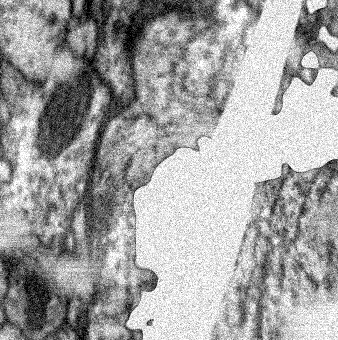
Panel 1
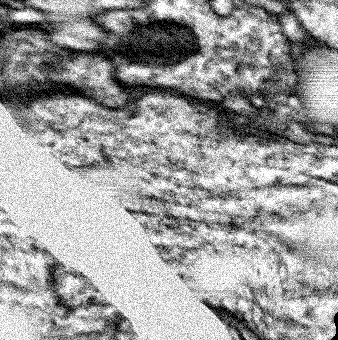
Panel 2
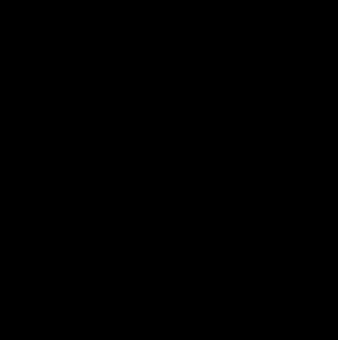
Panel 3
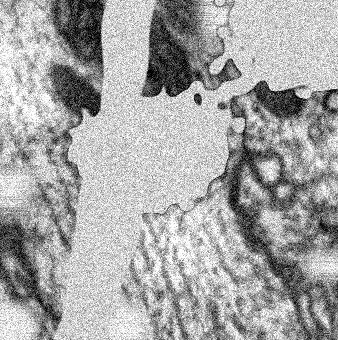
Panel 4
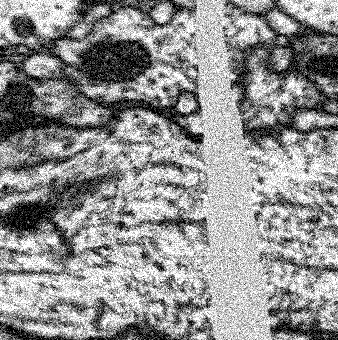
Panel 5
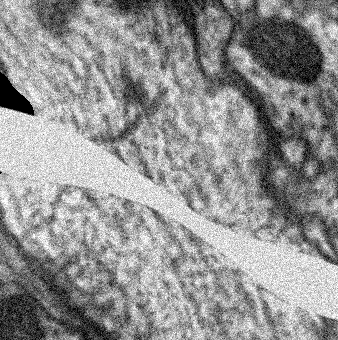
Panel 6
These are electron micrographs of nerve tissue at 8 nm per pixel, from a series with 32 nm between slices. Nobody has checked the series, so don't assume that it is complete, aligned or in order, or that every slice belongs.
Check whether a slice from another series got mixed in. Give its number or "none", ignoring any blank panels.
none

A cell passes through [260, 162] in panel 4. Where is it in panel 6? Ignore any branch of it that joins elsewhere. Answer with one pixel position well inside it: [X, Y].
[294, 150]

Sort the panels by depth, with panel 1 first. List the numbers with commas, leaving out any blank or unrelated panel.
1, 2, 6, 5, 4

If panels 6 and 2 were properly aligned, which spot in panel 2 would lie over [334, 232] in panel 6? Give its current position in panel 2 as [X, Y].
[314, 123]

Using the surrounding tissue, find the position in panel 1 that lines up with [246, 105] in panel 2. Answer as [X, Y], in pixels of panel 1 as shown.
[77, 226]

